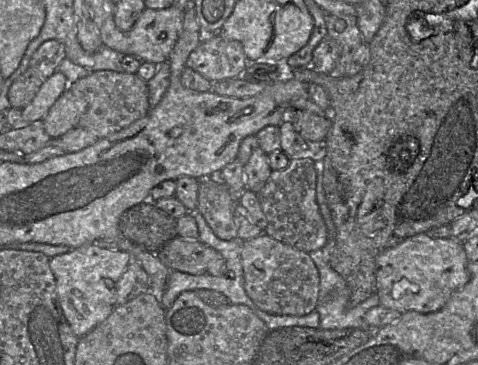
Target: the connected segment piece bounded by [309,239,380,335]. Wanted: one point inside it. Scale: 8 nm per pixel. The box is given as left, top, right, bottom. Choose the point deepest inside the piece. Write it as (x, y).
(334, 294)

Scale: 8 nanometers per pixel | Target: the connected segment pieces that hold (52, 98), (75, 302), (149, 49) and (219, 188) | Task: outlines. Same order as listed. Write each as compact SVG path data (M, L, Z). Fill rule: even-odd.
M57 71L45 79L32 102L21 110L23 121L27 123L43 121L49 109L68 87L69 82L61 72Z
M87 244L49 259L49 266L56 279L59 304L76 336L83 337L112 313L117 302L117 283L133 260L127 251L109 249L100 244Z
M176 5L162 10L144 9L133 28L127 33L128 55L157 65L167 62L183 30L185 12Z
M220 179L200 180L197 212L200 213L214 234L225 241L237 239L238 225L235 208L238 200Z

